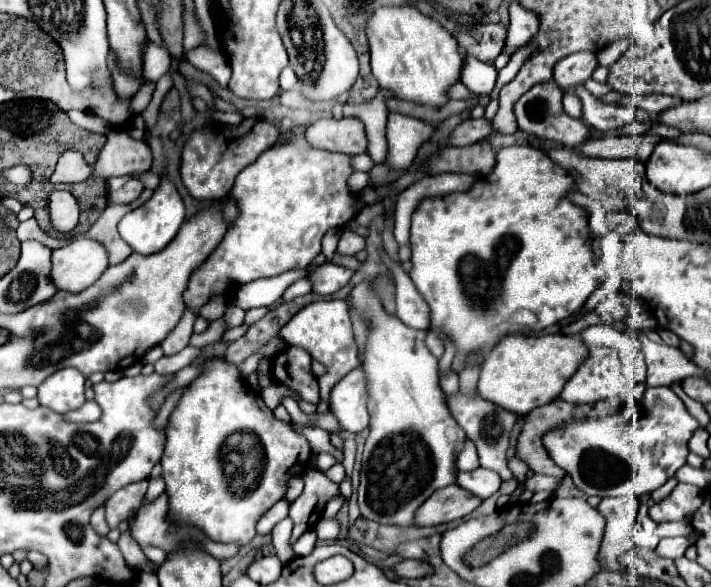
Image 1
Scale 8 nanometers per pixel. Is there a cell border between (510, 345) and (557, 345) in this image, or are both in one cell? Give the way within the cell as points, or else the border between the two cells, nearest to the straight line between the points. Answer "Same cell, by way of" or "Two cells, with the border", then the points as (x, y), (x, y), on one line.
Same cell, by way of (543, 349)

